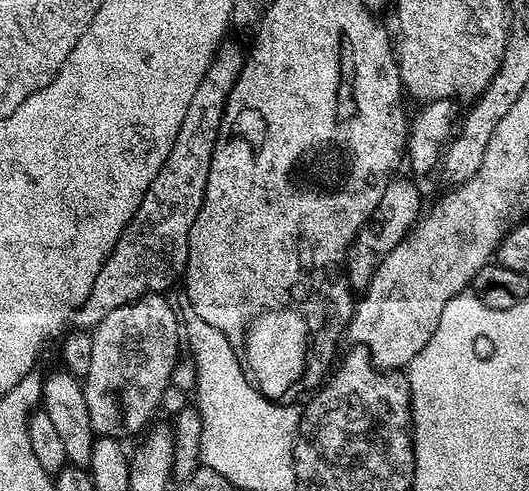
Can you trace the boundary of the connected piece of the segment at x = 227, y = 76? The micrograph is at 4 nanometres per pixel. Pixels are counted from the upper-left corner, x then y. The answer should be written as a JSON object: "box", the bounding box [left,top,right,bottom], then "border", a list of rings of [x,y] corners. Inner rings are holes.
{"box":[74,39,245,331],"border":[[[232,39],[225,40],[220,50],[213,55],[206,75],[202,75],[202,83],[198,83],[198,91],[194,91],[194,99],[190,99],[190,107],[186,107],[186,119],[182,119],[182,127],[178,127],[178,135],[166,163],[158,171],[154,183],[150,183],[138,211],[132,217],[132,222],[124,228],[124,234],[106,259],[102,271],[98,271],[98,279],[94,279],[94,287],[90,287],[86,303],[82,303],[82,307],[76,312],[74,325],[77,330],[91,331],[98,323],[102,323],[102,319],[106,319],[106,315],[110,315],[110,311],[118,311],[118,307],[136,301],[146,293],[163,294],[168,291],[164,289],[170,288],[175,281],[177,284],[178,279],[183,278],[188,262],[190,231],[194,227],[198,211],[204,205],[210,163],[216,140],[220,138],[220,126],[224,124],[224,108],[236,83],[236,77],[242,71],[245,56],[245,50],[240,50]]]}

